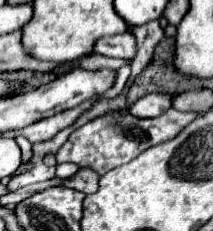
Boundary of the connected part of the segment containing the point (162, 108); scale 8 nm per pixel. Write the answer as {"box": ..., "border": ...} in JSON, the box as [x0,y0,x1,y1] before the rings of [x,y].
{"box":[129,95,171,117],"border":[[[147,95],[141,97],[137,103],[133,103],[129,107],[129,113],[133,113],[135,117],[157,117],[161,113],[165,113],[171,107],[171,97],[169,95]]]}

